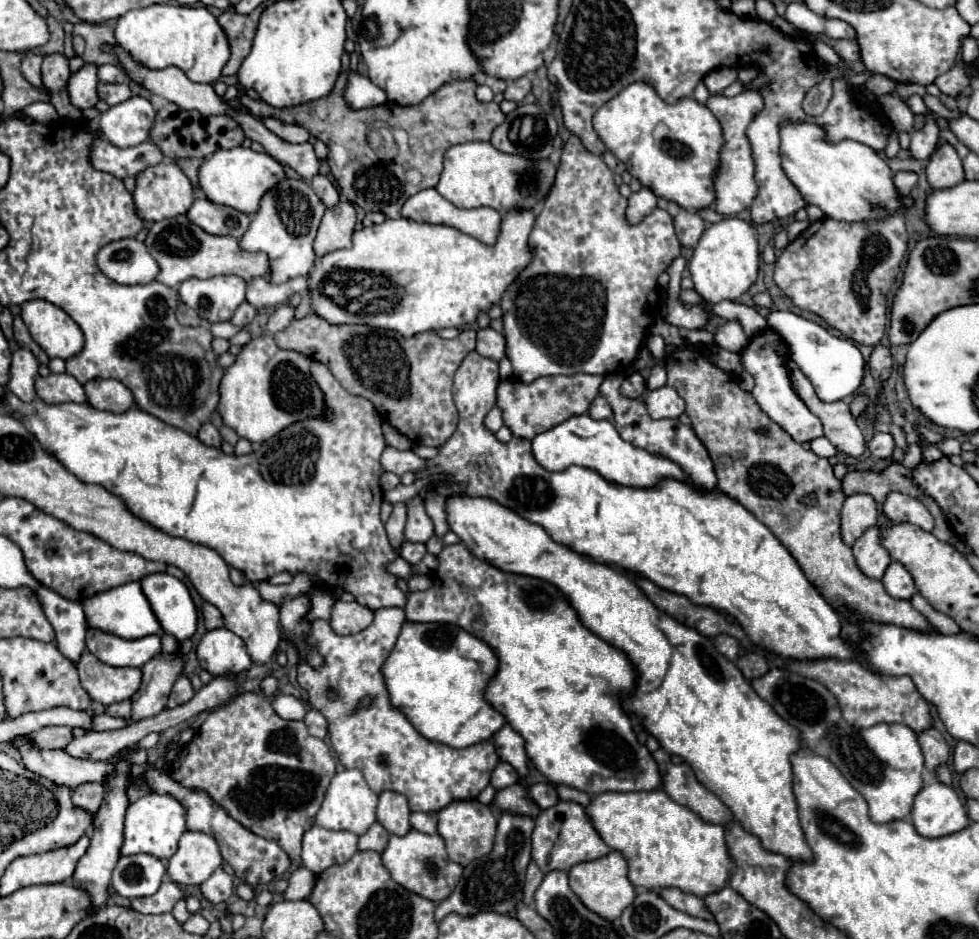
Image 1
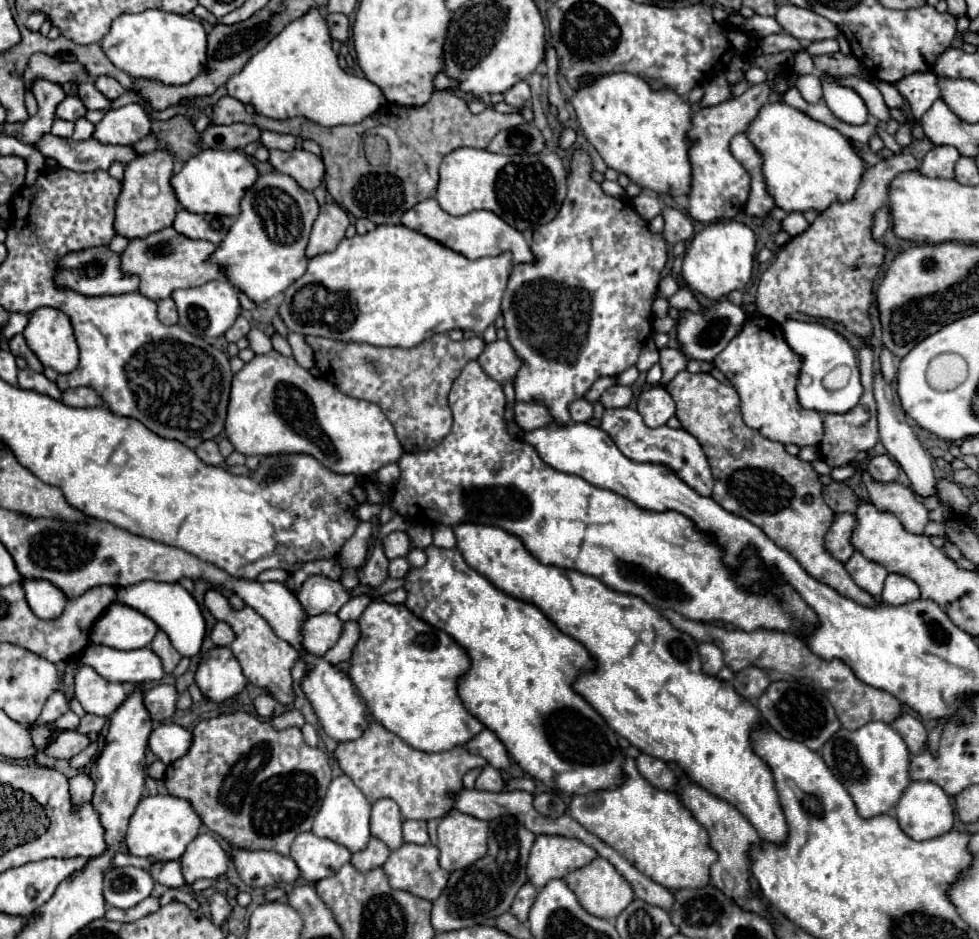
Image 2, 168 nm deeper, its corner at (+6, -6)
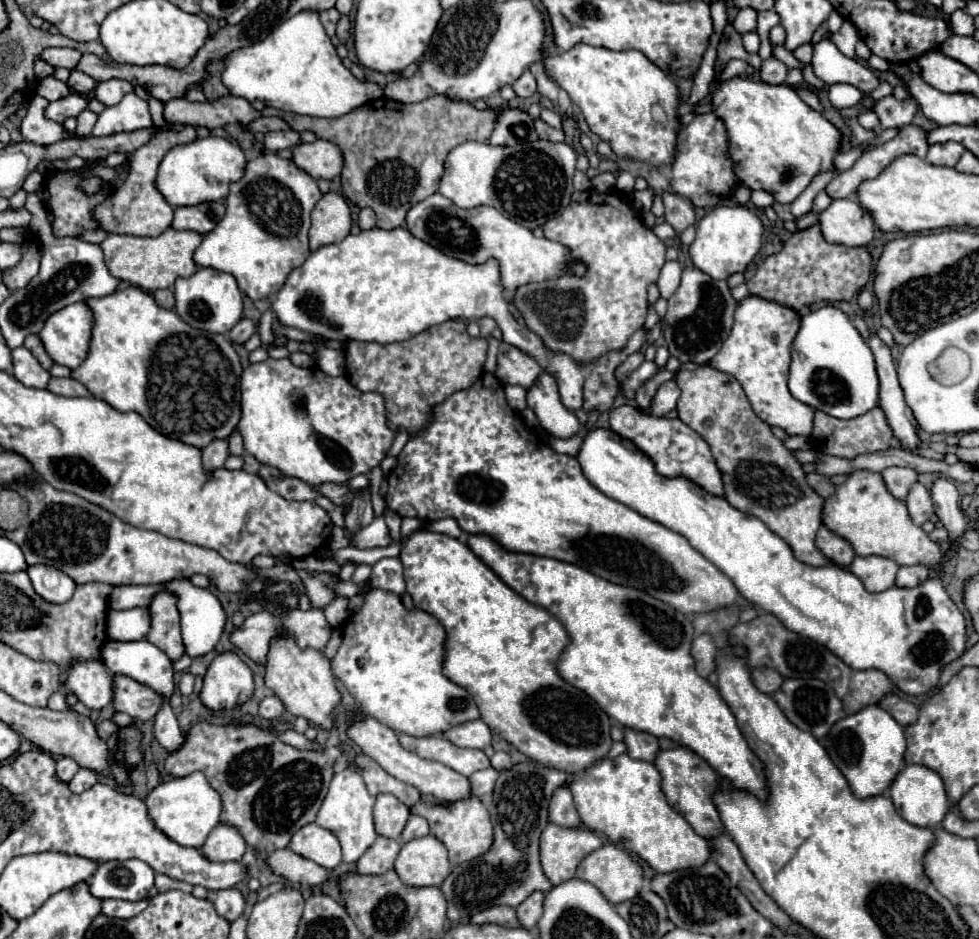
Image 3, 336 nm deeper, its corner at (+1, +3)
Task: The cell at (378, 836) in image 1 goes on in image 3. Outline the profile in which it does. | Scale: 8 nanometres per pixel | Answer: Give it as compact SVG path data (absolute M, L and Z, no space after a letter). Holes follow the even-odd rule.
M377 836L373 846L357 860L357 872L361 874L385 874L393 868L401 844L397 840Z

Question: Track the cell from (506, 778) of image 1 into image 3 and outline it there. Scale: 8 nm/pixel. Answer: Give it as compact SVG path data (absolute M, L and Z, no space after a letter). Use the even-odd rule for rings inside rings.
M485 768L477 770L469 776L471 788L479 798L489 798L493 794L493 784L497 782L497 770L495 768Z

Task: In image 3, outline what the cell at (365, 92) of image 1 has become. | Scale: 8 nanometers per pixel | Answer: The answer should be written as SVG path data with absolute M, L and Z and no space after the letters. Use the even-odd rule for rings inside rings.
M313 10L289 18L265 40L235 50L225 62L221 80L233 96L247 98L249 102L261 100L271 108L321 118L343 116L345 112L383 96L379 84L357 80L351 70L343 66L319 20L319 12Z

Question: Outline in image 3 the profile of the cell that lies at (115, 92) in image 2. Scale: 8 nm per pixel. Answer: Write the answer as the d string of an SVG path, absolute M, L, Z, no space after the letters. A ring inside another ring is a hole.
M105 80L105 82L99 82L97 88L95 88L95 98L99 102L103 102L105 106L113 106L113 104L119 104L121 98L125 94L133 92L133 84L129 84L127 80Z

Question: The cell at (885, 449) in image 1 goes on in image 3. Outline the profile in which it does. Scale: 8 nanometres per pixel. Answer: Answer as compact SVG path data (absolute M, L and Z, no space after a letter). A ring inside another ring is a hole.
M885 468L881 476L889 492L899 500L905 500L909 488L917 482L917 472L913 472L911 468Z

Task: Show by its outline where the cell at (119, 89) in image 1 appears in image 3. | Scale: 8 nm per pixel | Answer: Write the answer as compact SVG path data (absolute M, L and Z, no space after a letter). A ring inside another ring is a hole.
M77 70L71 72L71 78L69 78L67 84L69 84L77 94L89 94L89 92L93 92L95 86L97 86L97 82L95 82L91 76L81 74L81 72L77 72Z

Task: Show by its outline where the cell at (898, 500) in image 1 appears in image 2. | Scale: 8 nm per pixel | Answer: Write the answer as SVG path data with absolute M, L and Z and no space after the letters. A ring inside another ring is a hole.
M862 473L862 479L868 489L868 499L880 509L880 511L890 511L894 513L900 523L904 525L906 531L922 535L928 519L928 509L916 499L910 487L904 487L900 483L892 485L876 485L872 481L870 473Z

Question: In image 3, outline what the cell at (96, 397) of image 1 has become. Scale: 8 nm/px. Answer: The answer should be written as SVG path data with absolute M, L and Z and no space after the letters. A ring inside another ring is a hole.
M51 378L47 390L51 390L53 394L61 394L61 396L89 396L89 390L85 388L85 384L73 378Z

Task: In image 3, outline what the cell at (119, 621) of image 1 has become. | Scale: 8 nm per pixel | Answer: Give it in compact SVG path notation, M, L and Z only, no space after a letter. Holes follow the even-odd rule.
M131 608L131 610L109 610L107 614L107 636L111 640L129 642L143 640L149 634L149 610Z

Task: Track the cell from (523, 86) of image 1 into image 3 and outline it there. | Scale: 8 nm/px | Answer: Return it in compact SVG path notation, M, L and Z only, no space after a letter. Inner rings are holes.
M525 70L525 72L521 74L521 78L513 84L513 90L515 90L515 94L517 94L519 98L529 98L529 96L533 96L533 94L537 92L537 82L535 82L533 74L531 74L529 70Z

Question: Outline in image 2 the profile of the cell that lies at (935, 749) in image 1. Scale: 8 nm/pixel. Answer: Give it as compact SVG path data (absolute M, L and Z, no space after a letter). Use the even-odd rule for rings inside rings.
M902 713L900 717L896 717L896 719L890 723L890 727L896 729L896 731L902 735L902 739L904 739L904 743L908 745L908 749L910 749L912 755L916 755L916 753L922 751L928 733L926 733L924 725L922 725L916 717L912 717L912 715L908 715L908 713Z

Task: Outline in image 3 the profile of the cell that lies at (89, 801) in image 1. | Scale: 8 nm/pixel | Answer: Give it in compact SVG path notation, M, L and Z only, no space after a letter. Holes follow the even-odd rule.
M81 768L81 770L73 776L73 780L69 782L69 788L79 794L79 792L89 790L93 784L97 784L97 774L95 774L93 770L89 770L89 768Z

